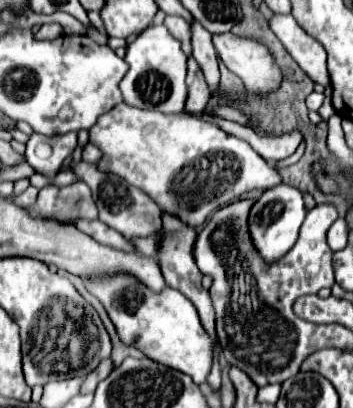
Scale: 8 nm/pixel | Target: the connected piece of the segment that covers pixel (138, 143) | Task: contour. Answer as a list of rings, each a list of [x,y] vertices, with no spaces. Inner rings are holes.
[[[128,103],[116,105],[112,111],[104,113],[96,125],[90,129],[90,143],[98,145],[104,153],[98,167],[120,175],[128,183],[146,191],[164,211],[178,215],[192,227],[202,227],[202,223],[220,207],[232,203],[242,193],[250,189],[272,189],[282,183],[280,173],[270,167],[264,157],[260,157],[246,141],[224,133],[220,127],[200,121],[194,115],[178,113],[166,115],[160,111],[138,109]]]

